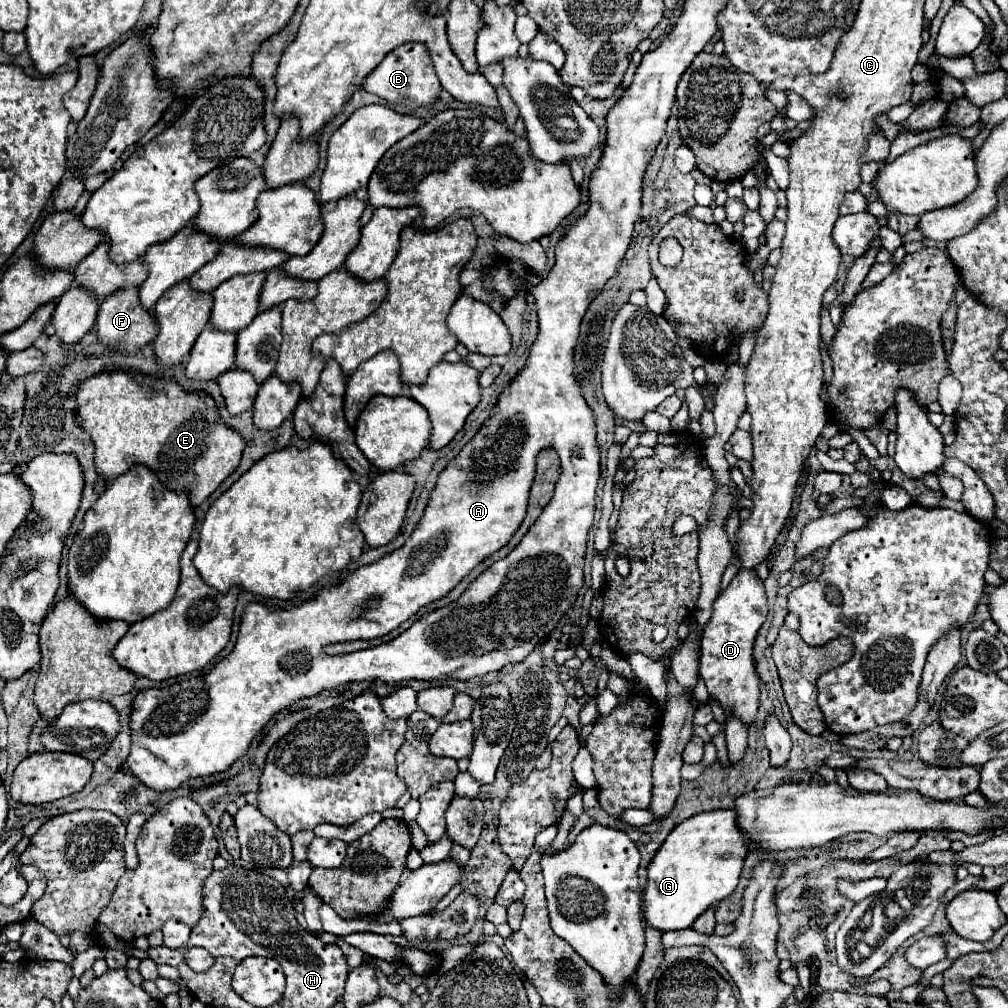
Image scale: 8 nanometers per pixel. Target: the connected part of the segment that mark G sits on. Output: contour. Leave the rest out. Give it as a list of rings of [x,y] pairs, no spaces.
[[[710,810],[680,822],[648,866],[644,918],[658,930],[684,930],[710,906],[730,896],[740,878],[750,838],[736,822],[736,810]]]

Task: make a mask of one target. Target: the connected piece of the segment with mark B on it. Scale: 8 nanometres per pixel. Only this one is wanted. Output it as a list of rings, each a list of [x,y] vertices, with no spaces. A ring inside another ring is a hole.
[[[416,42],[402,44],[400,48],[392,50],[380,62],[380,66],[362,82],[362,88],[392,104],[400,104],[400,106],[408,106],[408,108],[432,104],[434,100],[438,100],[438,94],[442,90],[440,80],[434,74],[434,66],[428,56],[428,50],[424,48],[424,44],[416,44]]]

